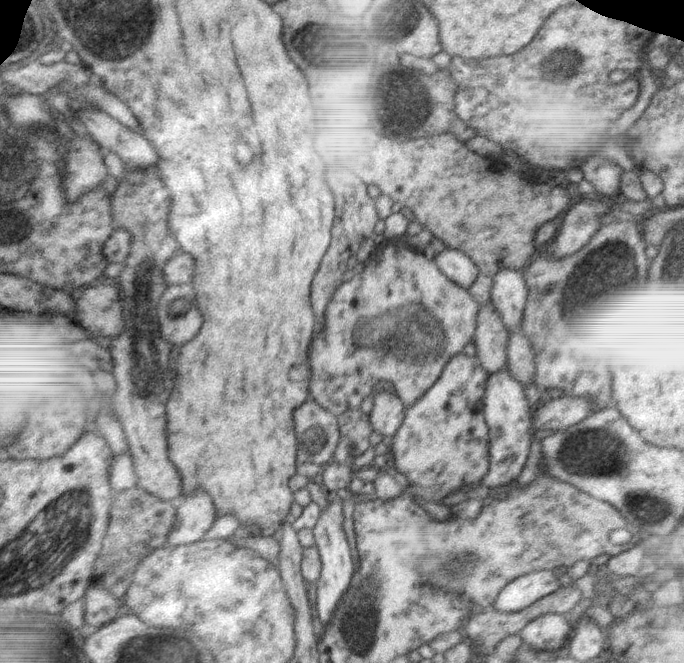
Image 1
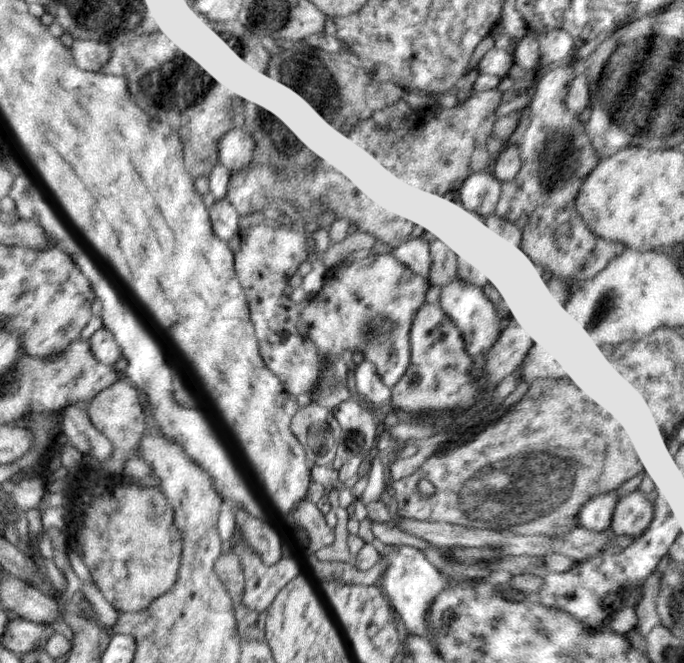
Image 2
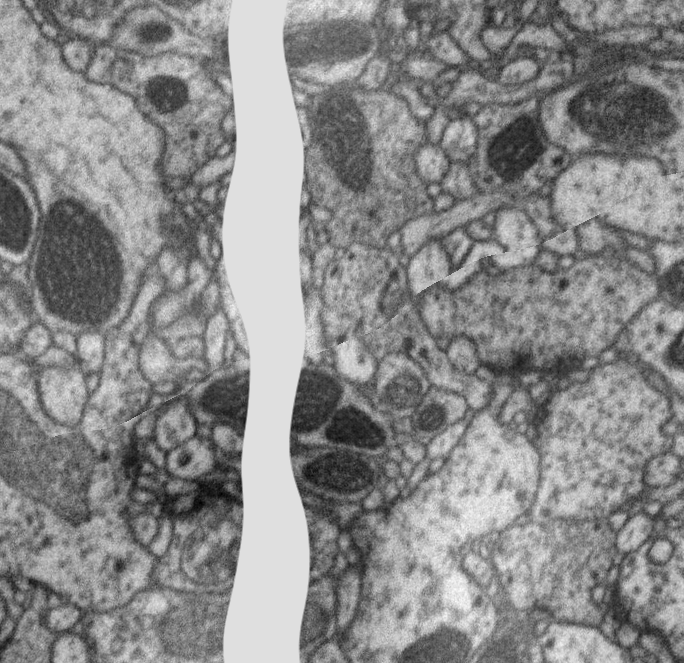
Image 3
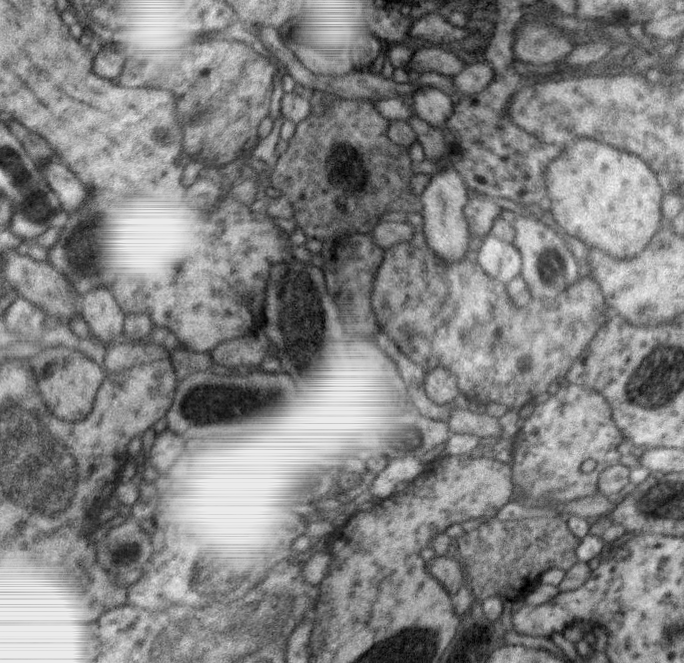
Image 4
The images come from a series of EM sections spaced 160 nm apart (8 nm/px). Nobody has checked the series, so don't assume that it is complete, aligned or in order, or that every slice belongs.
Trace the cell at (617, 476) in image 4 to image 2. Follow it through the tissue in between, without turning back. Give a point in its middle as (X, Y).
(633, 515)

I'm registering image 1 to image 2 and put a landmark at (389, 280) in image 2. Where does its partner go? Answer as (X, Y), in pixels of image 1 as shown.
(444, 291)

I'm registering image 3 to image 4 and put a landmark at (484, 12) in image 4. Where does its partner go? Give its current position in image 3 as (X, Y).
(516, 13)

